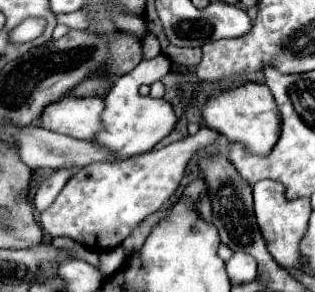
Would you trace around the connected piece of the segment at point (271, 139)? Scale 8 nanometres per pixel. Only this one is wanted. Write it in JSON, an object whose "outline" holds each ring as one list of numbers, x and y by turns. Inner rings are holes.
{"outline":[[247,83,247,85,241,85,239,89,227,89,217,95,211,95,203,107,203,119,209,129,219,131,231,143,241,143,251,155,261,155,261,157,269,155,281,131,277,103,269,87,259,83]]}

